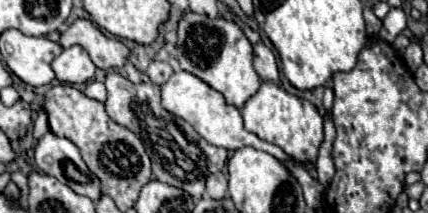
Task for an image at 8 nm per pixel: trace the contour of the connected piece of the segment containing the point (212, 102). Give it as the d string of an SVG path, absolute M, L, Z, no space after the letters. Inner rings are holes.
M177 71L177 73L173 73L173 75L169 77L169 81L163 83L163 87L161 87L161 97L163 97L163 107L165 107L169 113L173 113L173 115L185 119L187 123L191 123L191 127L193 127L205 141L209 141L209 143L215 145L215 147L223 147L223 149L227 149L227 151L235 151L235 149L239 149L239 147L251 145L251 147L255 147L255 149L261 149L261 151L265 151L265 153L277 157L279 161L293 161L295 165L299 165L299 167L303 167L303 169L307 169L307 171L313 171L313 169L315 169L315 163L299 163L299 161L295 161L293 157L289 157L283 149L279 149L277 145L267 143L267 141L261 141L255 133L245 131L243 119L241 119L241 111L239 111L237 107L231 107L231 105L223 99L223 95L219 95L219 91L215 91L213 87L209 87L209 85L203 83L199 77L187 73L187 71Z

